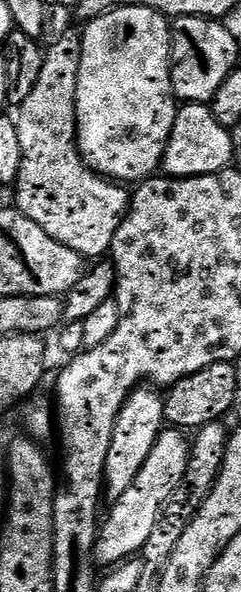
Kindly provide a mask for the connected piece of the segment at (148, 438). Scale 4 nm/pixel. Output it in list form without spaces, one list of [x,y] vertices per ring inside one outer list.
[[[143,384],[125,400],[121,408],[121,416],[117,418],[117,424],[113,430],[113,444],[109,448],[109,456],[105,456],[103,480],[108,503],[121,500],[121,495],[128,490],[129,484],[133,484],[137,472],[141,472],[141,467],[145,464],[153,444],[157,444],[157,436],[161,436],[161,432],[165,429],[167,417],[163,399],[164,395],[158,389]]]

